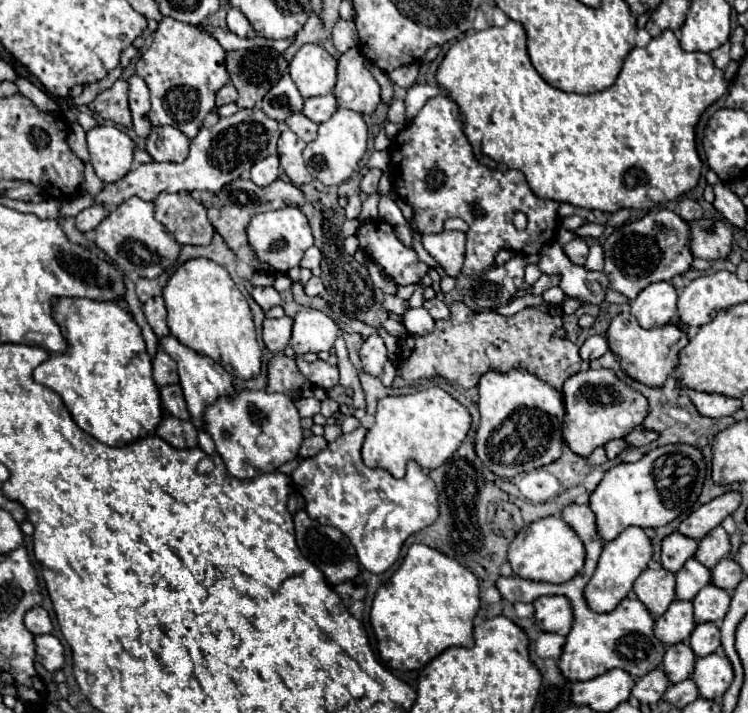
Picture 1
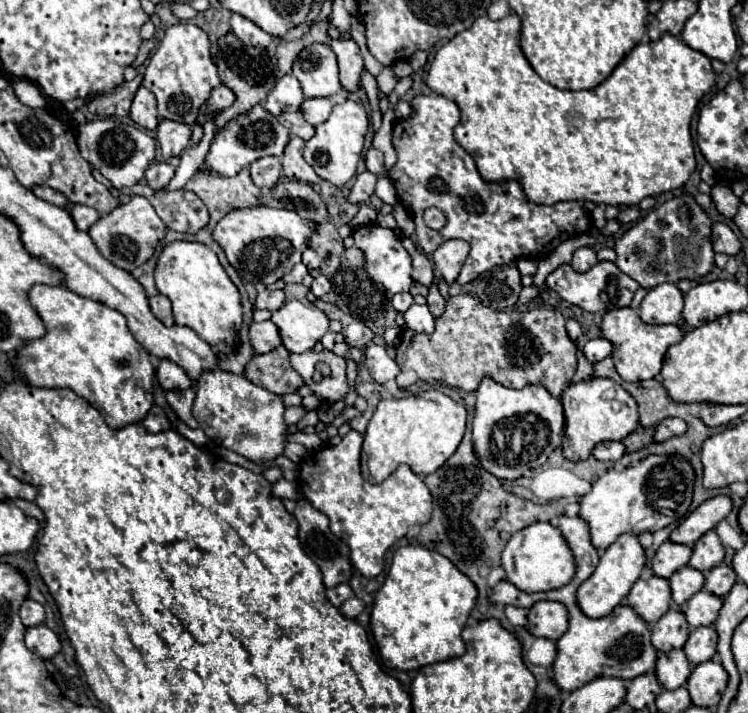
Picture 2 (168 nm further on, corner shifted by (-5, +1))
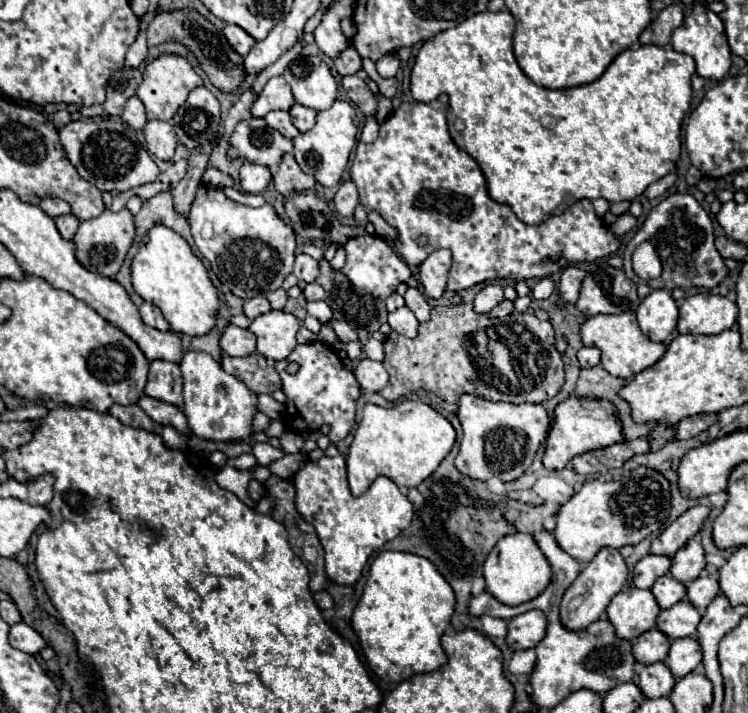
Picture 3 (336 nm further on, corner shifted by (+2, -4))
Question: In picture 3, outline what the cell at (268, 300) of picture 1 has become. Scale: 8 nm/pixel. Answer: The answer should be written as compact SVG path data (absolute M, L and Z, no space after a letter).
M254 297L254 299L248 299L244 303L244 315L248 319L256 319L258 315L268 313L268 311L270 311L270 303L266 297Z

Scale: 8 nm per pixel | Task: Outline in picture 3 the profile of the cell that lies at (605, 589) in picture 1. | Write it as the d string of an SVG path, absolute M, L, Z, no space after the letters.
M604 547L598 551L598 555L580 571L576 581L566 589L562 603L560 603L560 621L568 631L580 631L586 629L590 623L598 621L612 597L626 585L628 579L628 567L622 559L622 555L616 549Z

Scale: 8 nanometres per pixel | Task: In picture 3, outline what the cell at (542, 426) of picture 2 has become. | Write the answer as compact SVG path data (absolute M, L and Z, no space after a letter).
M462 395L458 399L458 421L464 437L454 465L460 473L478 481L488 481L492 477L502 481L518 479L532 465L534 453L550 429L550 417L542 405L512 405L486 401L476 395Z

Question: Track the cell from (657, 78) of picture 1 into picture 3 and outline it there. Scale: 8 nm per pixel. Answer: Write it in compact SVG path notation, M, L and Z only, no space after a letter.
M508 9L504 11L484 11L484 13L476 13L468 19L464 19L462 23L458 23L456 27L452 29L446 29L446 31L440 31L436 33L432 39L424 41L418 55L416 55L416 63L412 67L412 73L410 73L410 91L412 91L412 97L420 103L428 103L432 99L438 99L440 95L446 95L448 97L448 109L450 109L450 117L452 119L460 119L462 121L462 129L456 129L454 123L450 123L450 135L454 139L454 143L468 151L468 155L472 155L476 159L476 163L480 165L482 171L486 171L486 181L488 181L488 191L490 191L490 197L498 203L504 203L508 205L516 217L528 225L538 225L546 219L550 219L552 215L560 215L566 207L570 207L572 203L580 201L580 199L598 199L598 197L604 197L608 199L610 203L616 203L616 201L632 201L636 197L640 197L644 193L644 189L648 185L652 185L654 181L662 179L664 175L668 175L670 171L676 169L676 161L680 157L680 125L682 125L682 117L684 113L690 109L690 99L692 99L692 87L690 87L690 79L696 71L696 65L692 63L692 57L688 55L680 55L678 51L674 49L664 49L664 47L656 47L656 45L640 45L638 49L626 49L622 51L610 65L608 69L604 71L604 75L592 83L586 83L586 85L580 85L580 87L570 87L570 89L558 89L558 91L552 91L552 89L544 89L544 87L538 87L536 83L532 83L524 73L522 69L518 67L516 63L516 57L514 57L514 51L512 51L512 35L514 35L514 17L510 15Z

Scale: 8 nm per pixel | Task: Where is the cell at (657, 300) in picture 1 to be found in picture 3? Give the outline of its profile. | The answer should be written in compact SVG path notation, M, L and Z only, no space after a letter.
M666 289L652 291L636 311L642 333L652 341L666 341L676 329L678 307Z

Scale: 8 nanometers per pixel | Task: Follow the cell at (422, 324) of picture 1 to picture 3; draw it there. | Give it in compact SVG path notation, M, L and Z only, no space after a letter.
M400 307L394 313L388 313L388 325L404 337L414 337L418 333L418 321L408 307Z

